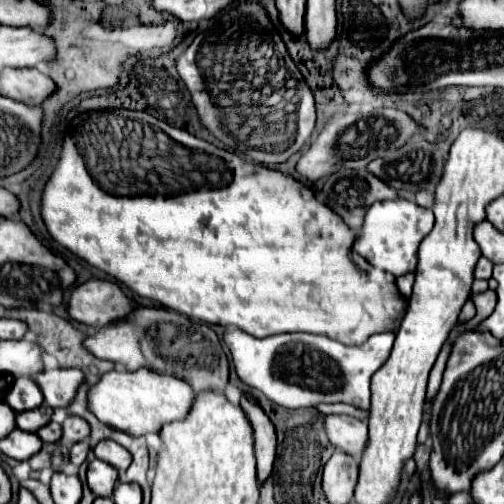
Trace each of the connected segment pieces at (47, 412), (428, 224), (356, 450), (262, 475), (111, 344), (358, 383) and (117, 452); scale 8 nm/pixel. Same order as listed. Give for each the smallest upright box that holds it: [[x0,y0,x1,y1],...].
[[17,406,53,432],[353,198,435,276],[325,416,367,456],[241,394,277,484],[85,308,229,392],[223,326,395,410],[93,440,131,470]]

